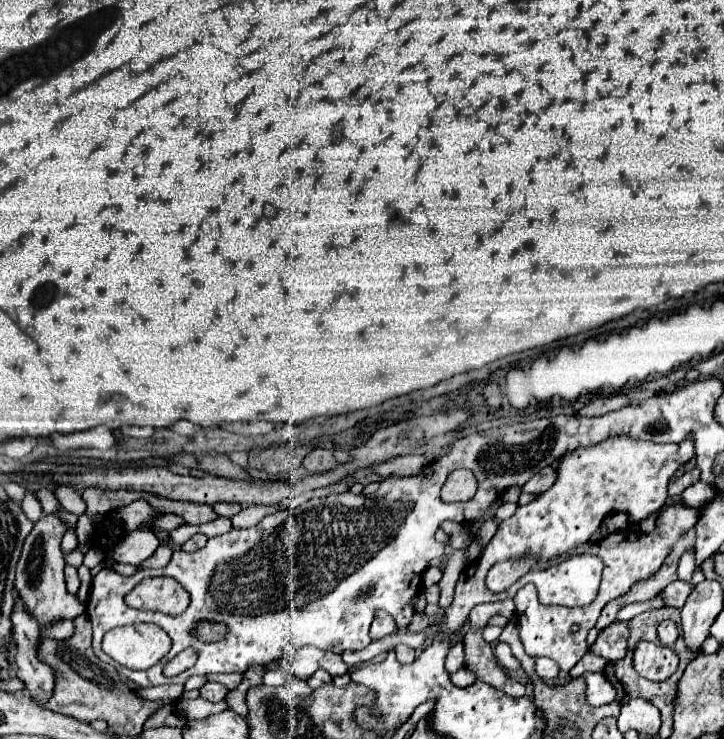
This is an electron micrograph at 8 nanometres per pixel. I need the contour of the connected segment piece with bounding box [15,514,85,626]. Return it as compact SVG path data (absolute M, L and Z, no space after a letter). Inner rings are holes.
M43 514L43 518L33 526L29 538L23 544L21 558L17 562L17 578L15 590L25 610L39 620L39 626L51 626L59 620L73 620L85 614L85 604L81 604L75 596L67 594L65 578L63 578L63 554L61 554L61 538L65 534L65 524L55 516Z

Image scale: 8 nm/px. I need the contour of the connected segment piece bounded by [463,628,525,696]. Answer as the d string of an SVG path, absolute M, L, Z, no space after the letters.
M469 628L463 638L465 668L475 672L479 682L491 684L493 688L499 688L511 696L525 696L525 686L501 670L501 666L495 662L491 646L481 638L481 632L483 630Z

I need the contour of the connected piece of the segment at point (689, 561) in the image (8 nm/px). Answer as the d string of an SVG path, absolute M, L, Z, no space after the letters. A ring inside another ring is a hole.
M689 550L681 556L679 560L679 580L685 580L685 582L691 582L691 574L695 570L695 552Z

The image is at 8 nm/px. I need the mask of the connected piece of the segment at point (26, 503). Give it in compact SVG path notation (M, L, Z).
M31 492L25 494L25 500L23 500L23 512L25 512L25 516L27 516L31 522L37 522L37 520L41 518L41 514L43 514L39 500L37 500Z

